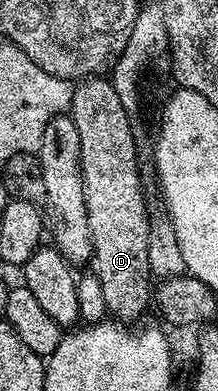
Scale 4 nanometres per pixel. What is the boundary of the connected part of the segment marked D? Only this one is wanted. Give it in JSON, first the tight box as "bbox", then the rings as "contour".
{"bbox":[70,77,153,325],"contour":[[[88,77],[74,84],[70,117],[77,125],[81,137],[81,173],[85,189],[85,209],[89,213],[91,234],[91,261],[93,274],[104,290],[108,312],[124,325],[134,324],[153,303],[151,283],[151,219],[147,216],[147,201],[143,197],[142,179],[139,177],[139,151],[135,148],[135,135],[131,132],[132,116],[128,115],[120,98],[107,77]]]}

